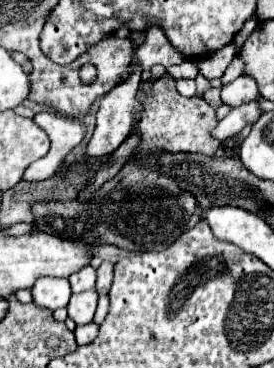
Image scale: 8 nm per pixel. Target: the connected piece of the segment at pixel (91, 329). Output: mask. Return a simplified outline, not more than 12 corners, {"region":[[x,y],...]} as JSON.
{"region":[[97,323],[75,329],[77,345],[87,345],[97,337]]}

